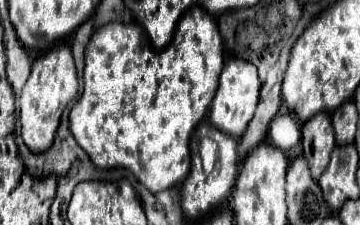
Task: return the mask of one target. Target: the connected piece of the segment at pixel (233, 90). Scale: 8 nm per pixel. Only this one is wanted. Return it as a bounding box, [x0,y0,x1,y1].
[209,57,261,139]

